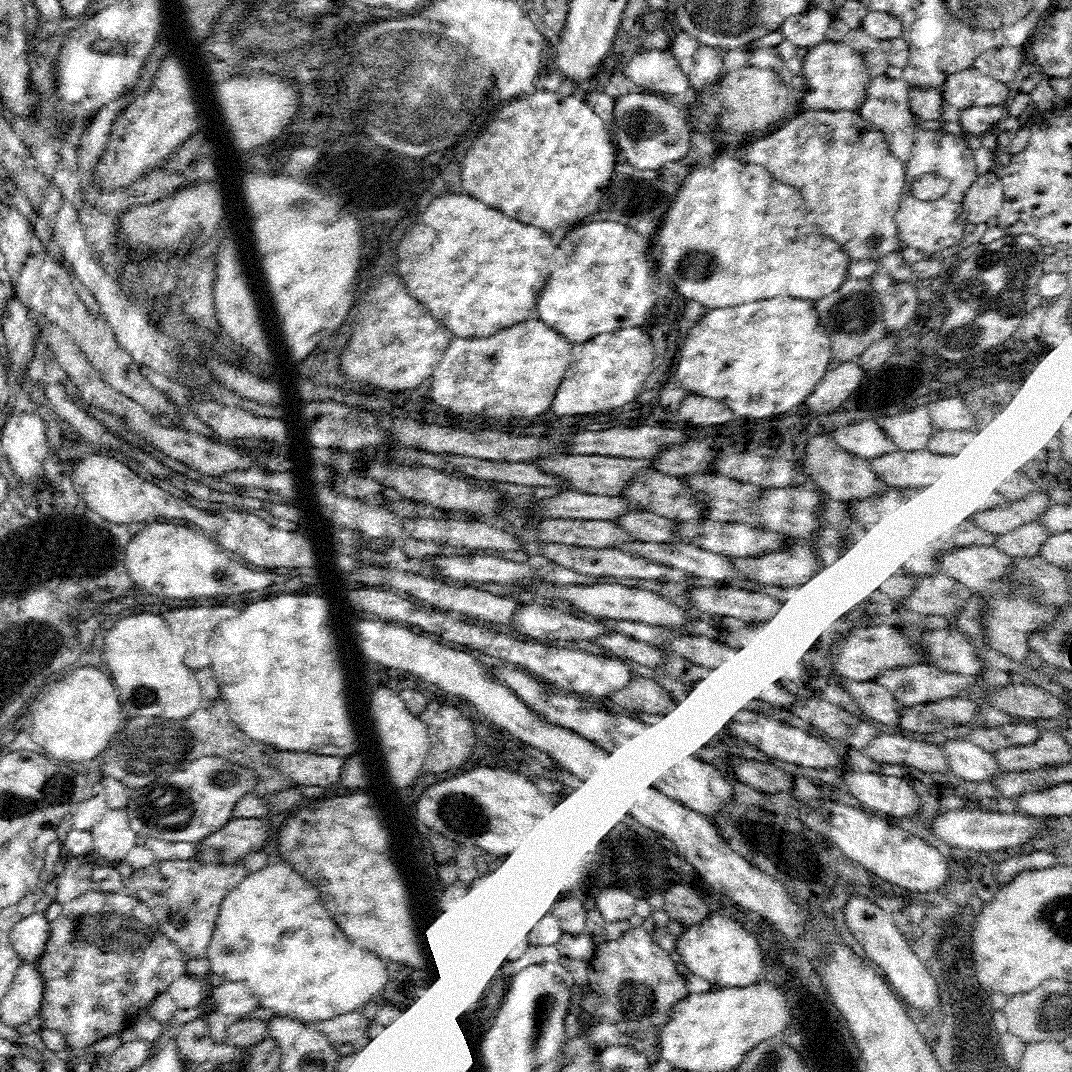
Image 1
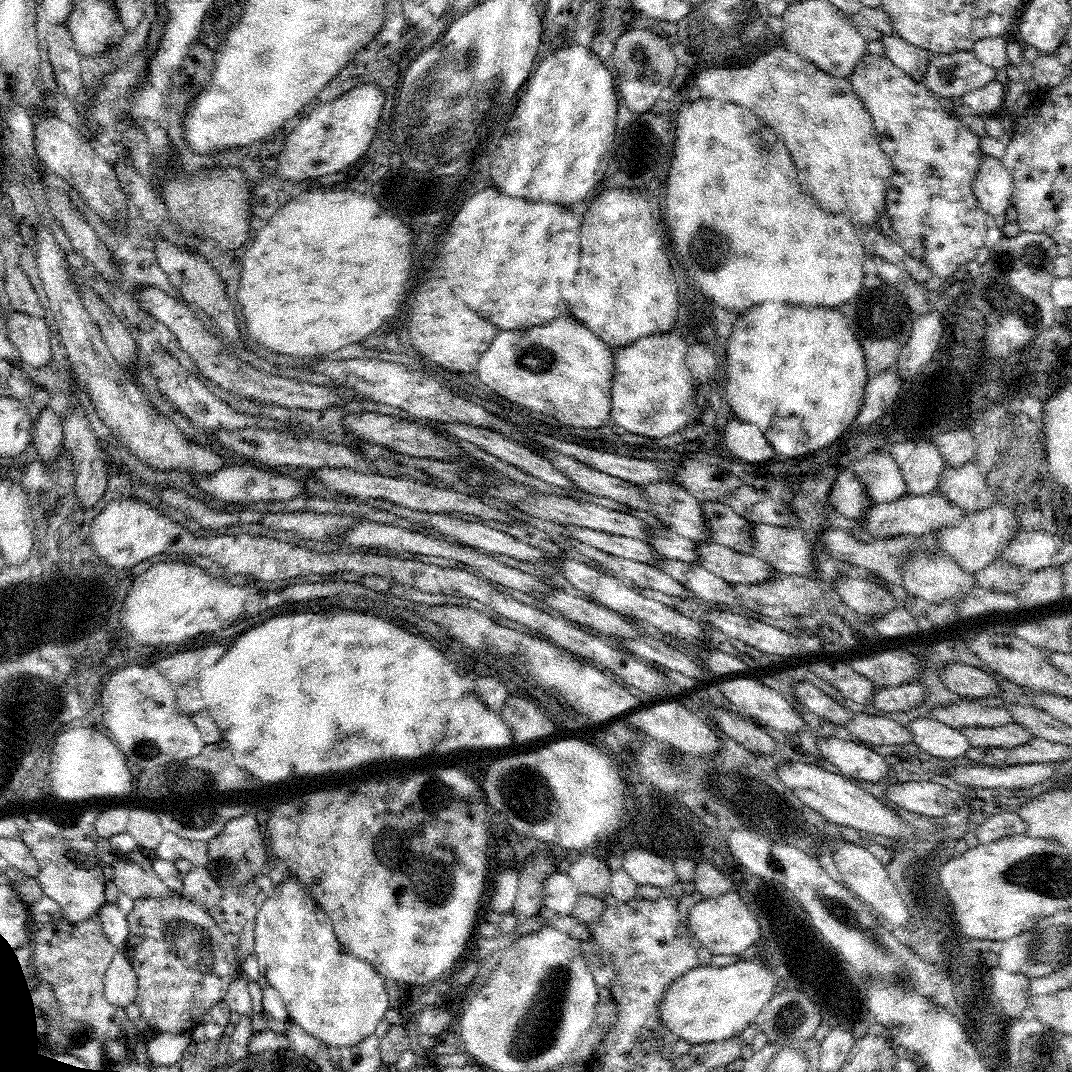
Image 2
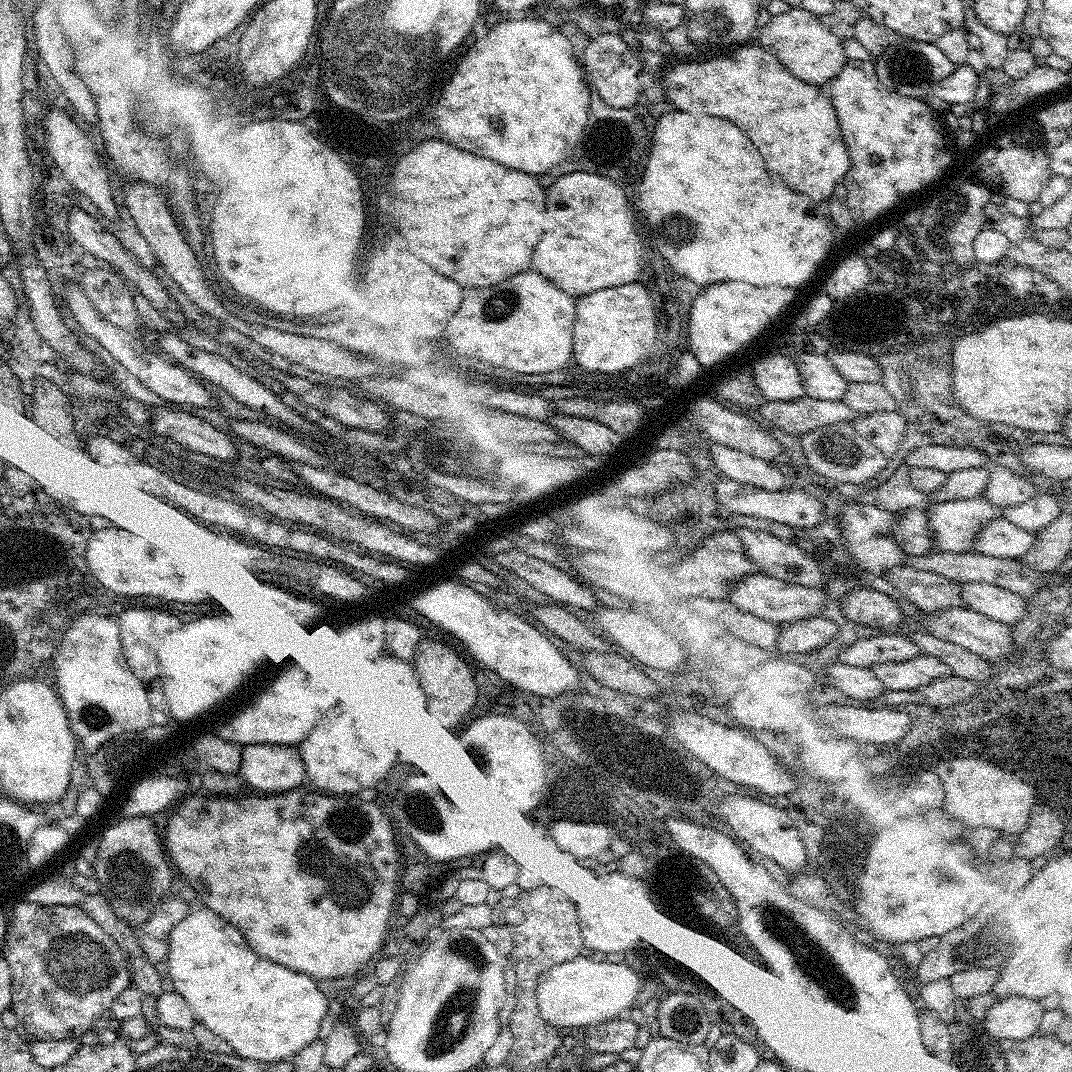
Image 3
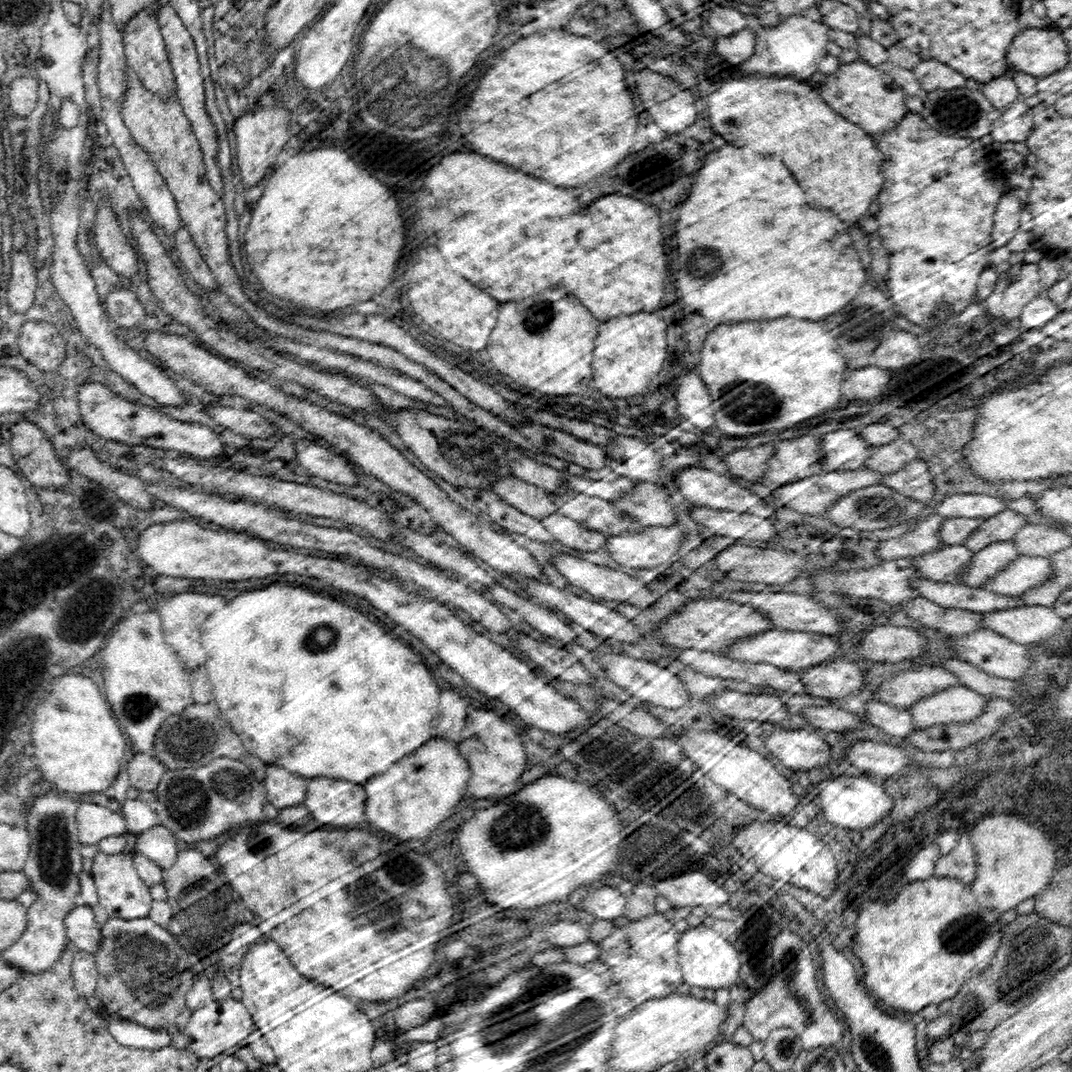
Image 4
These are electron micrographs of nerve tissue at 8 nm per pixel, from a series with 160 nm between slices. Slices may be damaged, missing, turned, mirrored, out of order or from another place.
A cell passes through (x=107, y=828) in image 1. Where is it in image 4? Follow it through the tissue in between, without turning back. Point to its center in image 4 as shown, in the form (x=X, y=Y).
(x=139, y=817)

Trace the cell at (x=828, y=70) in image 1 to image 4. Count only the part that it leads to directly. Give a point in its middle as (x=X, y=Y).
(x=864, y=96)

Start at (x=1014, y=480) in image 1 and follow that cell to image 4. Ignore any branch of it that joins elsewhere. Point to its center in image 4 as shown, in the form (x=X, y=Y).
(x=887, y=459)

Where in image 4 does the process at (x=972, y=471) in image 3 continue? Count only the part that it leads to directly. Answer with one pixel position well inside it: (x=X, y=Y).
(x=999, y=529)

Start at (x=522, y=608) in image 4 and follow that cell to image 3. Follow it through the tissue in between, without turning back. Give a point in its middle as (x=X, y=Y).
(x=545, y=579)

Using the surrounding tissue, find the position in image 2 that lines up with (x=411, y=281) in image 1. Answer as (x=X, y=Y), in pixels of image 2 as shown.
(x=451, y=282)

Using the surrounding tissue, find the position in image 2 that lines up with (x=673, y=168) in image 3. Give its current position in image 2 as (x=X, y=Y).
(x=698, y=174)

